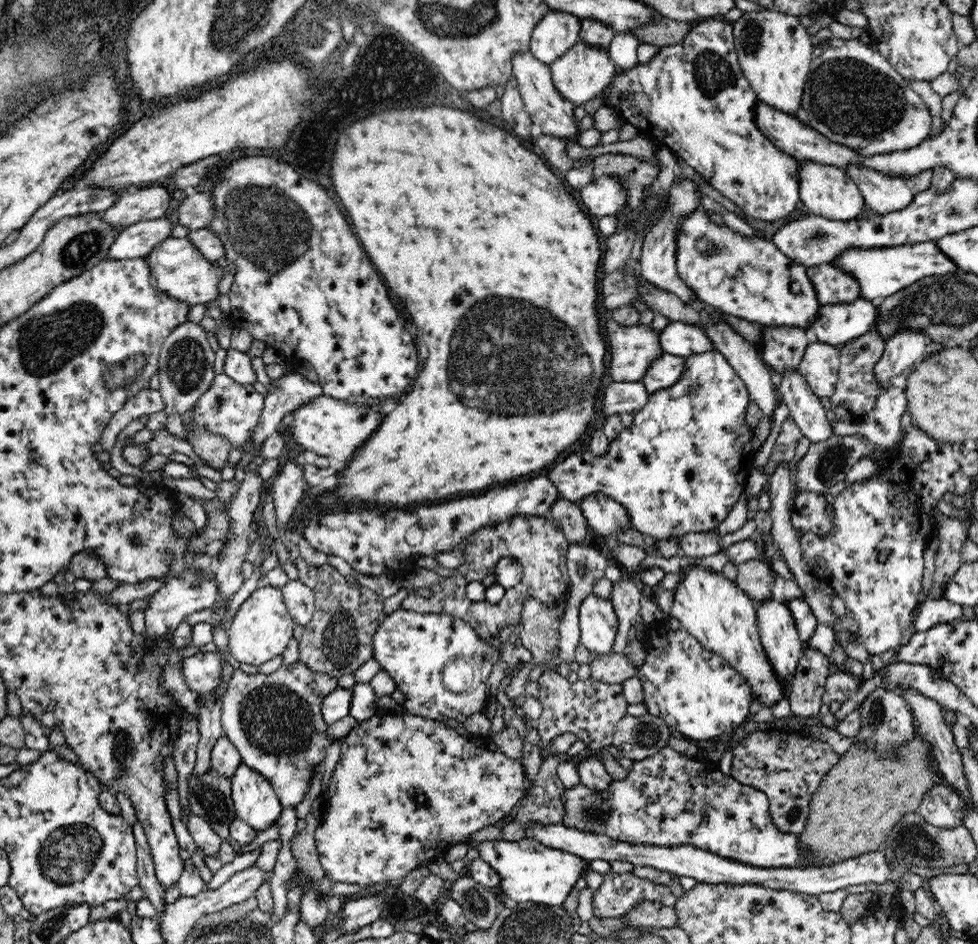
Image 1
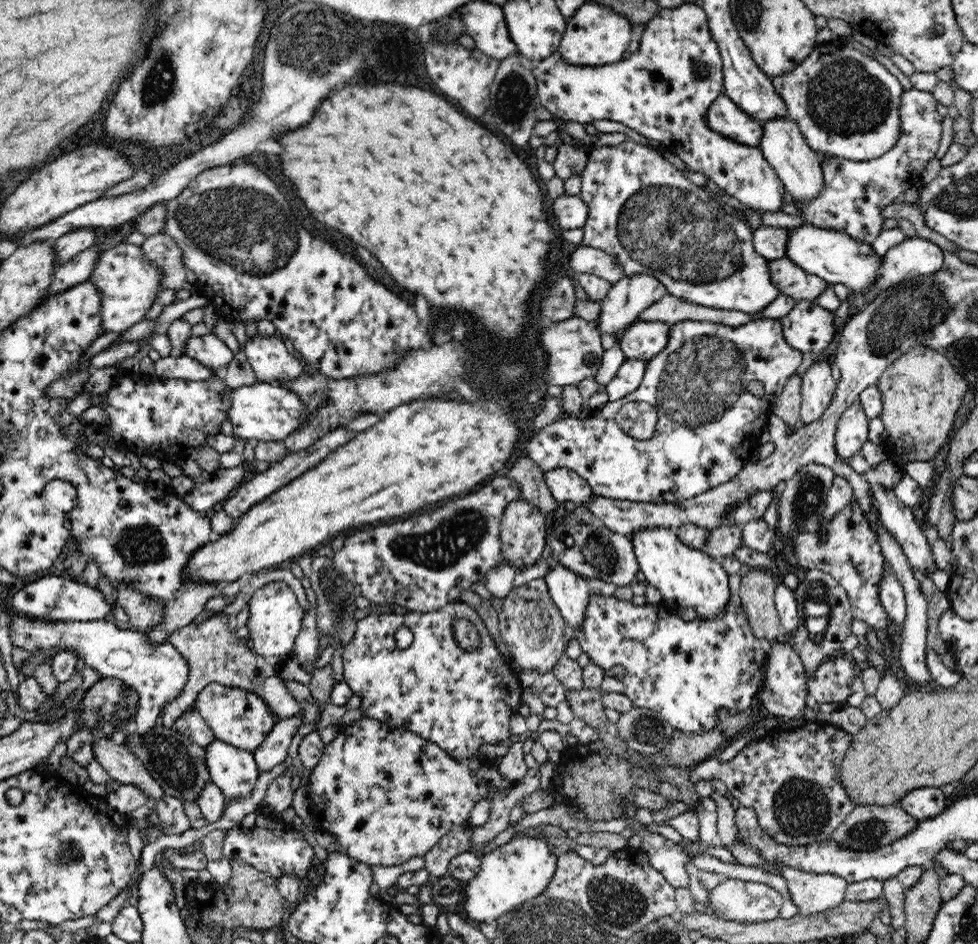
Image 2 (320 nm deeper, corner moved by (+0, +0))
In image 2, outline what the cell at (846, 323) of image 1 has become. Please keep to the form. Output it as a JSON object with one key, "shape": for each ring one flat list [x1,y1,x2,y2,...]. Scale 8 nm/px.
{"shape":[[811,300,797,301,780,321,784,341,802,354,820,352,838,336,834,330,834,313]]}

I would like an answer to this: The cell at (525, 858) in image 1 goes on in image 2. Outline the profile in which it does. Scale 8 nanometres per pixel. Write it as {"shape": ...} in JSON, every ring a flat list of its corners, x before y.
{"shape":[[521,835,481,855,480,872,466,882,462,900,467,921,477,926,497,922,524,902,543,895,556,870,557,855,550,853,550,847,546,839]]}

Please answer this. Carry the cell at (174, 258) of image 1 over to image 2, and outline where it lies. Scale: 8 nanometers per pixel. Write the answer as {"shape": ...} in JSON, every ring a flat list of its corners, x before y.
{"shape":[[122,243,106,250,98,256,94,262,94,268,90,272,88,281,94,283,98,295,100,295,100,332,98,337,108,332,120,333,134,326,144,318,144,314,150,310,154,296,160,288,160,271,144,261,140,245]]}

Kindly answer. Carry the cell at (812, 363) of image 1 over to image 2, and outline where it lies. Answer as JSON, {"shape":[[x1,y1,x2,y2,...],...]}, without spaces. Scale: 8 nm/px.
{"shape":[[817,360,801,376,800,423,802,425,820,420,834,398,837,381,830,373,830,366,831,364,826,361]]}

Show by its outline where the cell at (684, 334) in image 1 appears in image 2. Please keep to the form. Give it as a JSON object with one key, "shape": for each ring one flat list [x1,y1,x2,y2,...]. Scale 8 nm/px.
{"shape":[[638,321,624,329,616,343,624,359,648,361,664,350,668,342,668,324,662,321]]}

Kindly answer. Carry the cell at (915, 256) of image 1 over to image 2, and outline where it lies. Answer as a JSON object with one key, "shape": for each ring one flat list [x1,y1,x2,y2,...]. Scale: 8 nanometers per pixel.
{"shape":[[806,222,802,226,794,226,786,231,788,241,784,257,806,273,819,276,827,283,846,284,853,292,862,292,874,282,882,266,882,257,874,253,871,245,860,243,846,233,815,227]]}

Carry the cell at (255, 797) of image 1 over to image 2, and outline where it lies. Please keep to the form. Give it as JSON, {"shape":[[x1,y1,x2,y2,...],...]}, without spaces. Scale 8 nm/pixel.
{"shape":[[214,738,204,746,204,759,210,771,210,780,228,798,250,795,258,774,254,755,242,748]]}

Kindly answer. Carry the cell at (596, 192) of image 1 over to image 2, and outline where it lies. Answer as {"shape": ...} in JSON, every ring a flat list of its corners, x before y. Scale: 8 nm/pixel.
{"shape":[[562,195,552,202,550,220,562,230,574,230,584,226,588,218,588,206,580,195]]}

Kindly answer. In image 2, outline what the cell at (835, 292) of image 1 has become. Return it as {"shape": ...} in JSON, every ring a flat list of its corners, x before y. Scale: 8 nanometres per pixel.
{"shape":[[786,257,766,260,766,267,772,285,780,293,792,297,796,302,804,299,812,301,826,288,826,281,819,276,806,273]]}

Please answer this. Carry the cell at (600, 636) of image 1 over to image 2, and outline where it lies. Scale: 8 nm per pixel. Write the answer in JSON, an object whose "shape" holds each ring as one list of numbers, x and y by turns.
{"shape":[[558,563,548,568,543,579,546,581,550,597,556,603,565,622,568,622,573,630,576,628,579,630,591,595,586,578]]}

